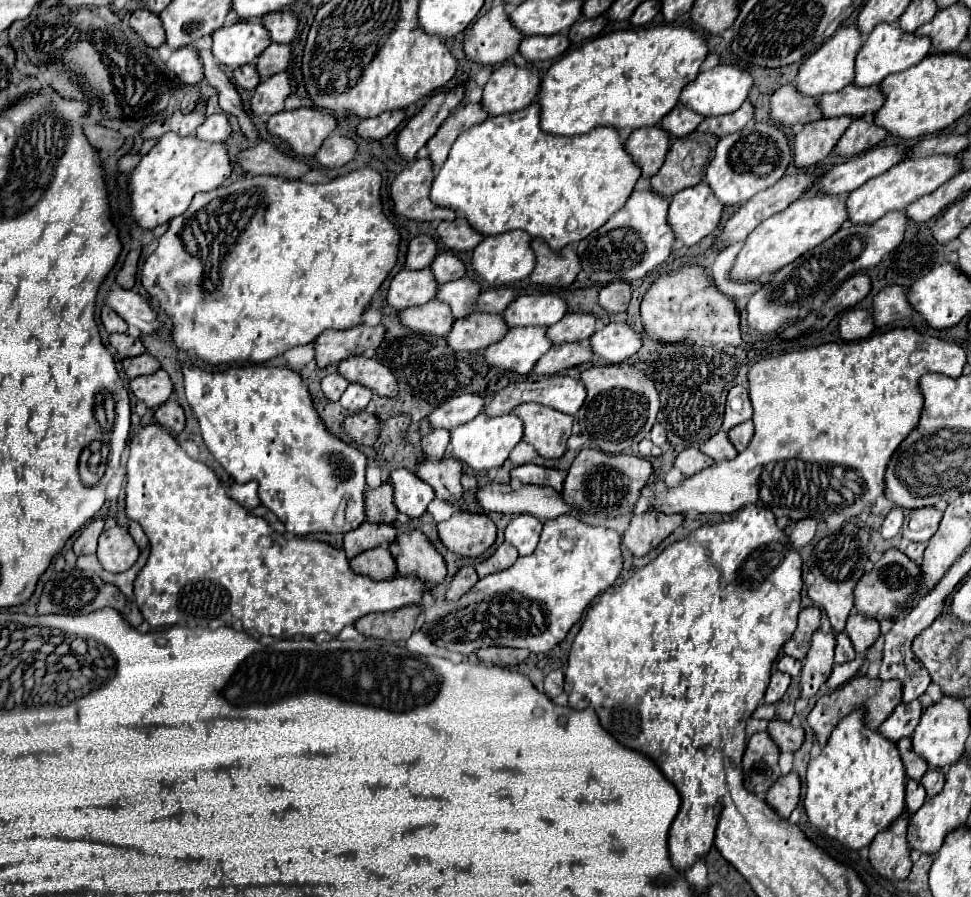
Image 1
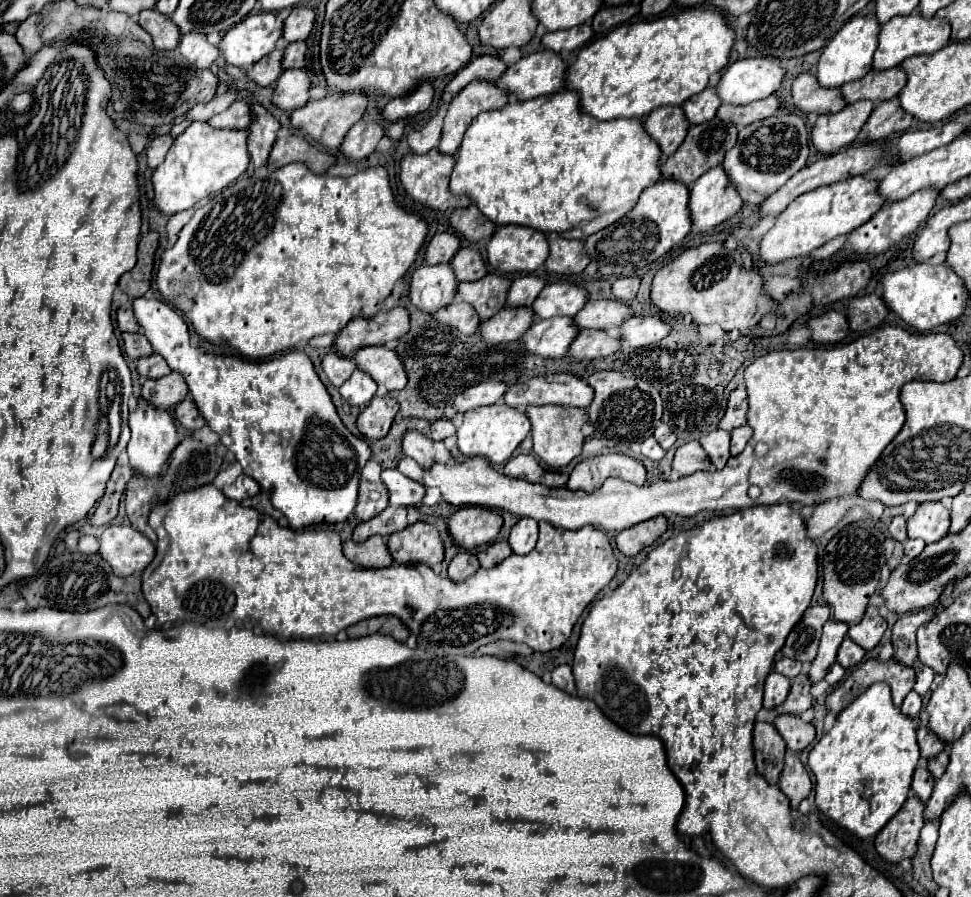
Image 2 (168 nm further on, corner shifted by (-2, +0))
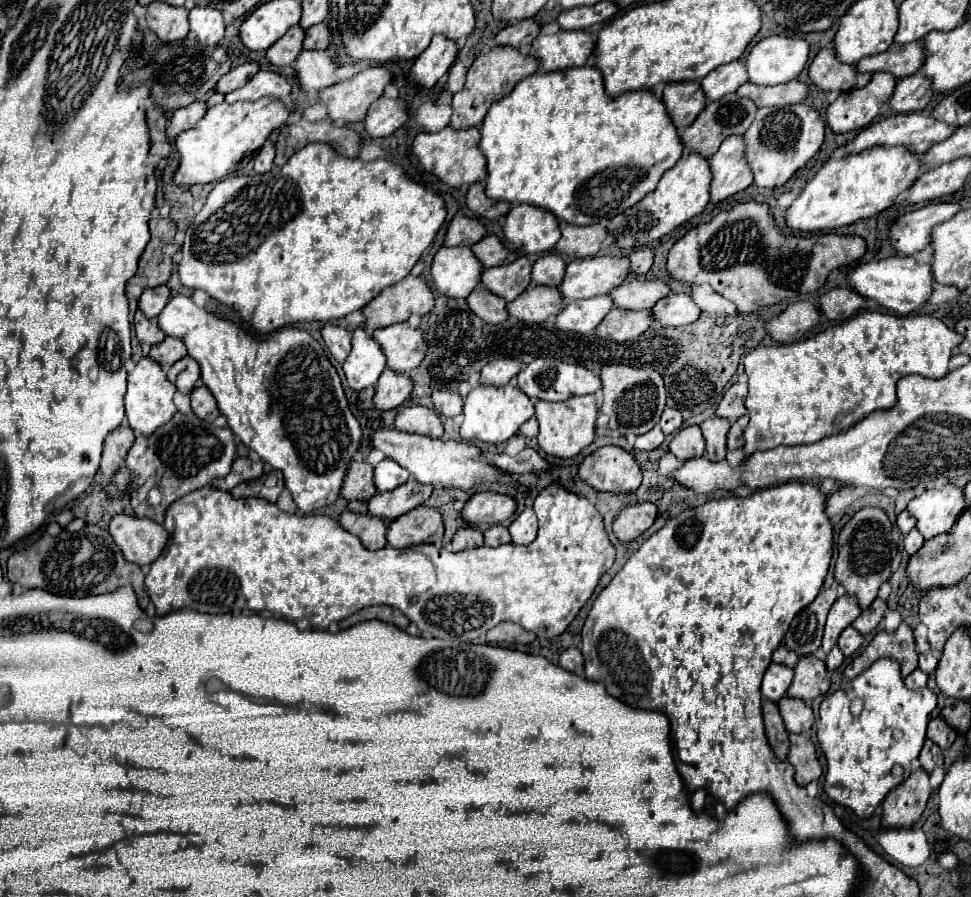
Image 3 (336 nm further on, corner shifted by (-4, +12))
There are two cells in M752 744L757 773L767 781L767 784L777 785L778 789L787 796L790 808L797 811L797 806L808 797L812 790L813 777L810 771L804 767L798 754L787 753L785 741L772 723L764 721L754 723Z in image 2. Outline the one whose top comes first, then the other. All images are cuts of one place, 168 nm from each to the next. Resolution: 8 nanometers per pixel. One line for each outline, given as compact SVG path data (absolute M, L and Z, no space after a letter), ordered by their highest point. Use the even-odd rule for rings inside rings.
M756 721L752 744L757 773L767 784L777 785L784 769L784 756L787 754L783 737L772 723Z
M787 753L784 756L784 769L777 786L787 796L792 810L797 811L797 806L808 797L812 780L810 771L804 767L798 754Z

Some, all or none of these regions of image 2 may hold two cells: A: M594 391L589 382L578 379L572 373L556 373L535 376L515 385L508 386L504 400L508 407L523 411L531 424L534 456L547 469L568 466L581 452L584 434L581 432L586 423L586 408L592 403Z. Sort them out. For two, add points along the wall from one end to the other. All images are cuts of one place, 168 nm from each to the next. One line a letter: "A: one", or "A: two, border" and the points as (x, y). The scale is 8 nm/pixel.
A: two, border (585, 408), (543, 404), (527, 405), (522, 410)

